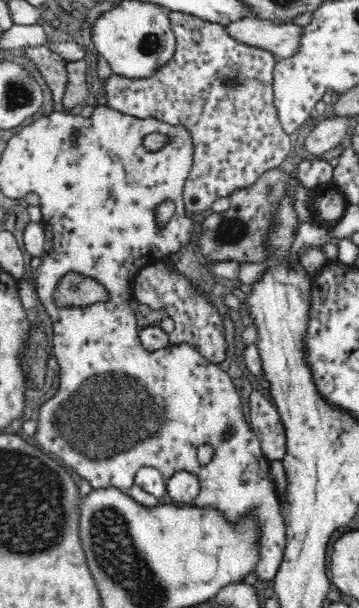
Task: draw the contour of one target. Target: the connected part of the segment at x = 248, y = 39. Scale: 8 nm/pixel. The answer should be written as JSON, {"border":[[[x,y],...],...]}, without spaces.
{"border":[[[245,16],[241,20],[224,25],[229,36],[241,44],[269,50],[276,60],[293,56],[298,51],[302,27],[294,22],[275,24],[271,20]]]}

